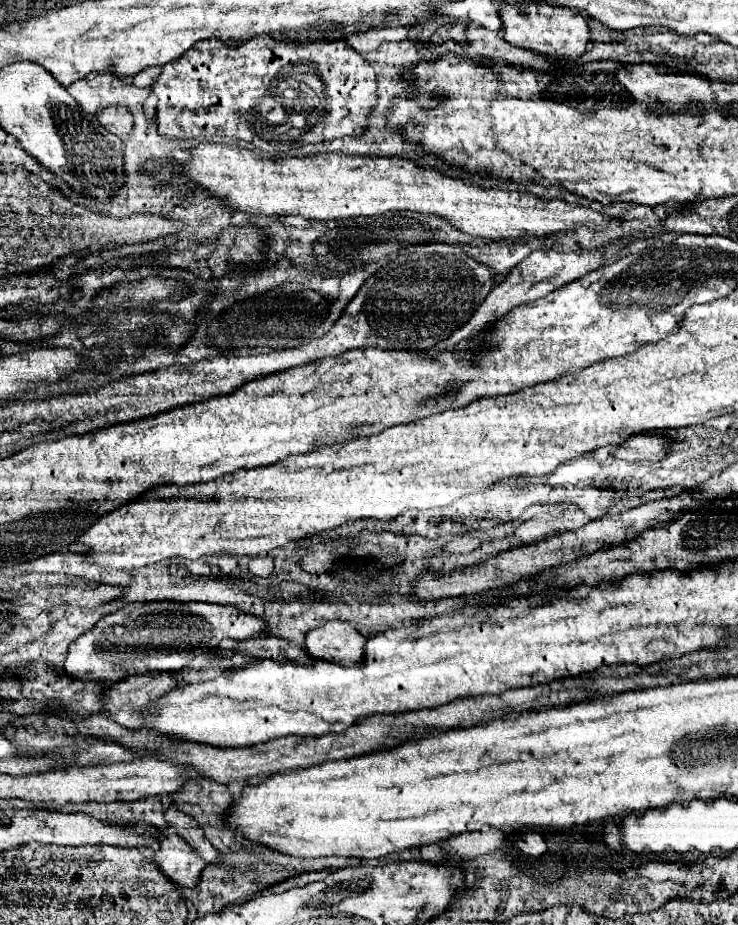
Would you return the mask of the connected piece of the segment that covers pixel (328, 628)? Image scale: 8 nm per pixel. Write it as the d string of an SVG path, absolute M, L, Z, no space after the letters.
M330 620L306 632L306 650L314 658L324 658L340 666L358 666L364 656L366 638L348 622Z

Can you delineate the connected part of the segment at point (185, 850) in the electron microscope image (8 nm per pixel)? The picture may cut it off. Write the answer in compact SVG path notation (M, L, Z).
M178 834L166 836L158 850L154 852L154 862L160 870L180 886L194 888L200 882L202 870L208 866L186 840L180 840Z

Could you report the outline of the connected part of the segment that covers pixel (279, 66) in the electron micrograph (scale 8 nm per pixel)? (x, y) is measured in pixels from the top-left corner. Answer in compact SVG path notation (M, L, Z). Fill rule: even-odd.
M256 36L254 40L250 38L246 44L240 44L238 48L230 48L228 44L222 44L222 40L202 40L190 48L190 52L184 52L178 60L172 60L170 64L162 66L162 74L158 80L152 84L152 90L158 96L158 106L156 106L156 122L158 122L158 132L166 138L198 138L198 136L234 136L244 142L254 144L258 150L266 152L268 156L280 156L282 152L300 148L310 142L322 142L322 140L332 140L340 136L356 136L368 126L368 114L376 106L376 76L372 66L358 54L358 52L348 52L354 50L350 48L344 40L326 40L326 42L282 42L274 40L272 36Z

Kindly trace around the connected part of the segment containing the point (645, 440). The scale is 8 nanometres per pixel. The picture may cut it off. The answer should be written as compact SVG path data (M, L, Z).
M636 434L612 450L612 456L636 462L636 460L660 460L666 454L666 446L672 442L656 434Z

